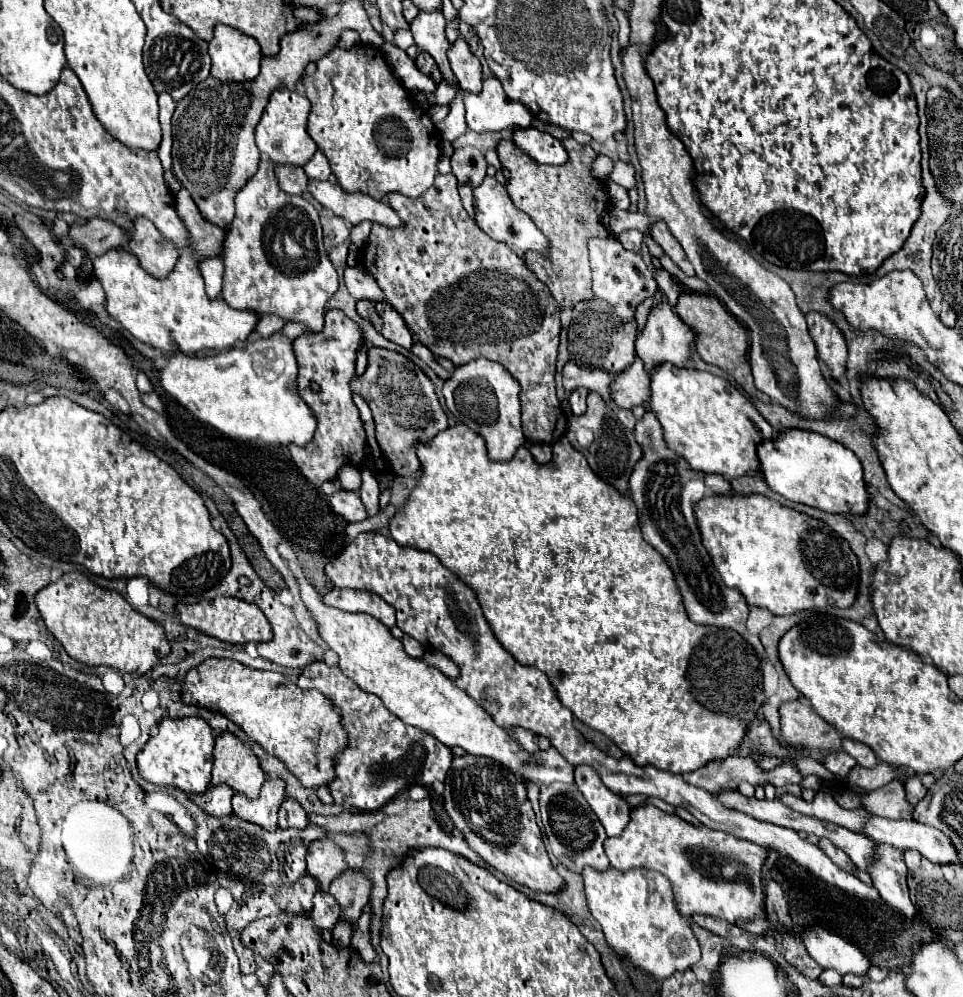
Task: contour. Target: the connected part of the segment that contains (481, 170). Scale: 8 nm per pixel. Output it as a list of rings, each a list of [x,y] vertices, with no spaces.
[[[461,147],[455,149],[455,153],[451,157],[451,169],[453,169],[453,175],[457,177],[459,183],[469,181],[471,185],[477,187],[485,179],[487,163],[477,148]]]

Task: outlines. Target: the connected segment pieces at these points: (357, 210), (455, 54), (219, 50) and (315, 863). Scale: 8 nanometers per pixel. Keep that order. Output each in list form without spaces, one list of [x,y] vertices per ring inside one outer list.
[[[309,179],[307,191],[325,209],[331,209],[337,217],[343,217],[345,221],[349,221],[353,225],[357,225],[363,219],[367,219],[371,223],[381,223],[387,227],[401,225],[401,219],[387,203],[375,201],[373,197],[363,195],[363,193],[347,193],[335,181]]]
[[[459,37],[451,45],[447,57],[449,57],[453,73],[457,75],[457,81],[461,85],[461,89],[469,91],[469,93],[479,93],[481,91],[481,79],[483,79],[481,77],[481,63],[471,53],[467,41]]]
[[[223,23],[215,25],[215,37],[209,43],[211,75],[219,81],[247,81],[259,75],[259,43]]]
[[[329,839],[323,841],[313,841],[309,845],[307,853],[307,873],[311,877],[317,877],[319,881],[319,891],[329,889],[329,881],[341,873],[341,869],[347,867],[345,853]]]

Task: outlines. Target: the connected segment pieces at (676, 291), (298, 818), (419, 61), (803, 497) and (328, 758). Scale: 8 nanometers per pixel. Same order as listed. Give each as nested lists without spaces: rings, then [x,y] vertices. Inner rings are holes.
[[[657,271],[657,275],[655,275],[655,279],[657,279],[657,285],[659,285],[659,289],[665,293],[665,297],[667,297],[667,301],[669,301],[669,305],[671,307],[675,307],[677,305],[677,297],[681,297],[681,293],[685,291],[675,279],[671,279],[671,275],[667,273],[667,271]]]
[[[287,799],[281,809],[279,809],[279,827],[281,829],[289,829],[289,827],[297,827],[297,829],[305,829],[307,825],[307,813],[303,811],[303,807],[293,801],[293,799]]]
[[[425,51],[419,53],[417,59],[415,59],[415,65],[423,75],[431,77],[435,83],[441,83],[441,73],[437,69],[437,63],[433,61],[433,57],[429,57],[429,53],[425,53]]]
[[[783,429],[777,437],[757,445],[765,483],[789,501],[799,501],[827,513],[863,513],[869,493],[855,453],[841,443],[805,429]]]
[[[209,659],[193,667],[181,683],[181,701],[185,705],[197,705],[203,709],[213,709],[213,713],[225,713],[241,731],[247,733],[255,743],[259,743],[267,753],[275,755],[285,763],[285,767],[301,781],[305,787],[321,787],[333,779],[333,757],[345,747],[345,731],[339,725],[339,713],[333,711],[331,703],[317,691],[303,691],[295,681],[281,673],[259,671],[241,665],[233,659]]]

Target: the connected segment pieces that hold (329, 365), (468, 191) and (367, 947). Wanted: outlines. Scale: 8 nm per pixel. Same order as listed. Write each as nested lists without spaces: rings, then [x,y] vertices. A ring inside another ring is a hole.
[[[339,309],[325,313],[325,327],[321,333],[307,333],[293,341],[293,353],[299,363],[297,391],[301,399],[315,413],[317,429],[313,441],[305,449],[289,445],[291,457],[301,473],[313,483],[321,485],[337,477],[337,471],[347,465],[361,463],[361,449],[365,445],[365,429],[359,409],[353,403],[349,381],[355,375],[355,351],[363,343],[361,329]]]
[[[469,184],[458,185],[459,195],[461,195],[461,201],[463,201],[463,207],[469,211],[469,215],[473,217],[473,188]]]
[[[367,905],[367,907],[363,909],[363,915],[361,915],[359,921],[357,921],[357,927],[355,927],[353,939],[351,939],[353,949],[361,955],[361,959],[363,959],[365,963],[371,963],[371,961],[375,959],[375,951],[373,951],[373,947],[371,947],[371,943],[369,943],[369,923],[371,923],[371,907]]]

